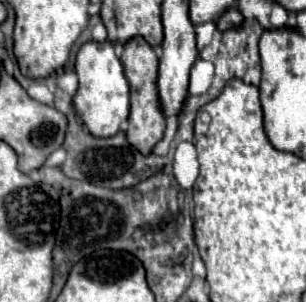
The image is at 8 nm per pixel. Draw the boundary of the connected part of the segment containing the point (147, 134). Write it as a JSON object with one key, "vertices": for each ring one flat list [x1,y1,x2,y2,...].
{"vertices":[[134,37,124,45,124,53,120,57,126,79,130,83,130,117,128,117,128,131,126,139,134,145,142,155,150,155,152,147,162,139,166,129,166,119,160,111,158,91,156,91,156,77,158,77,158,57,152,47,142,39]]}

